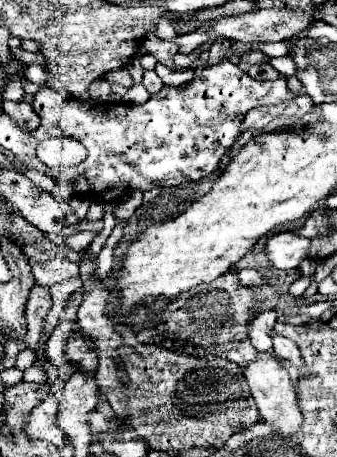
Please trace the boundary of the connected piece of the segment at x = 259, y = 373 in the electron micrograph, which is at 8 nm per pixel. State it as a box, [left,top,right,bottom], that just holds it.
[244,351,302,437]

